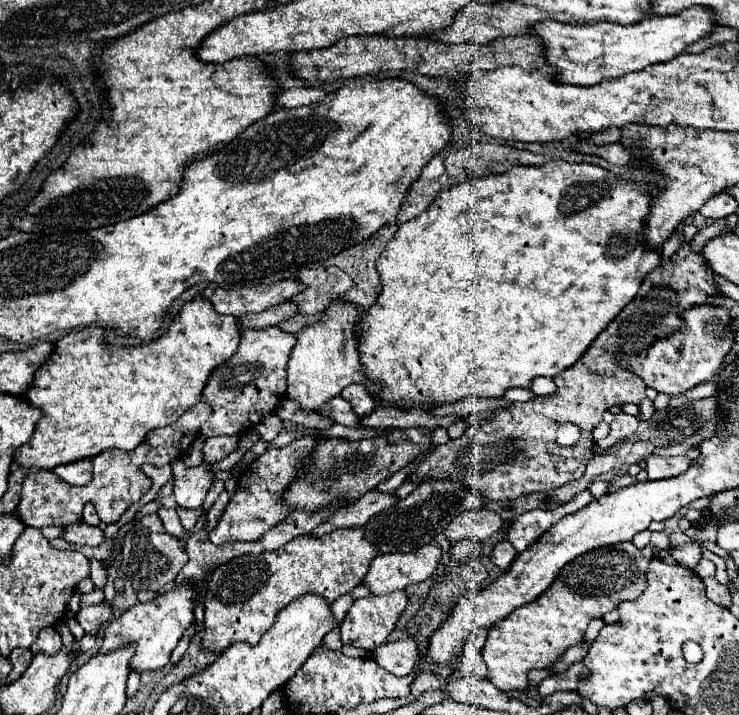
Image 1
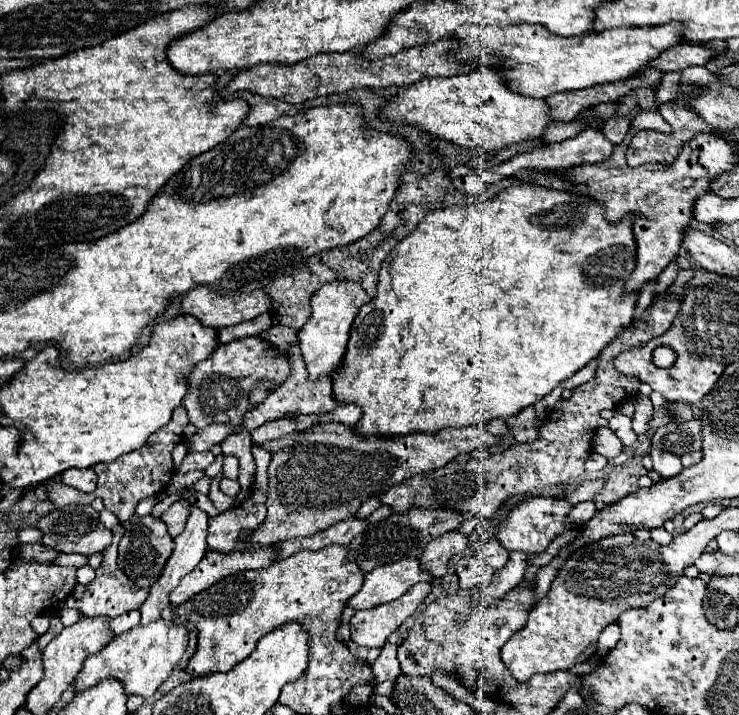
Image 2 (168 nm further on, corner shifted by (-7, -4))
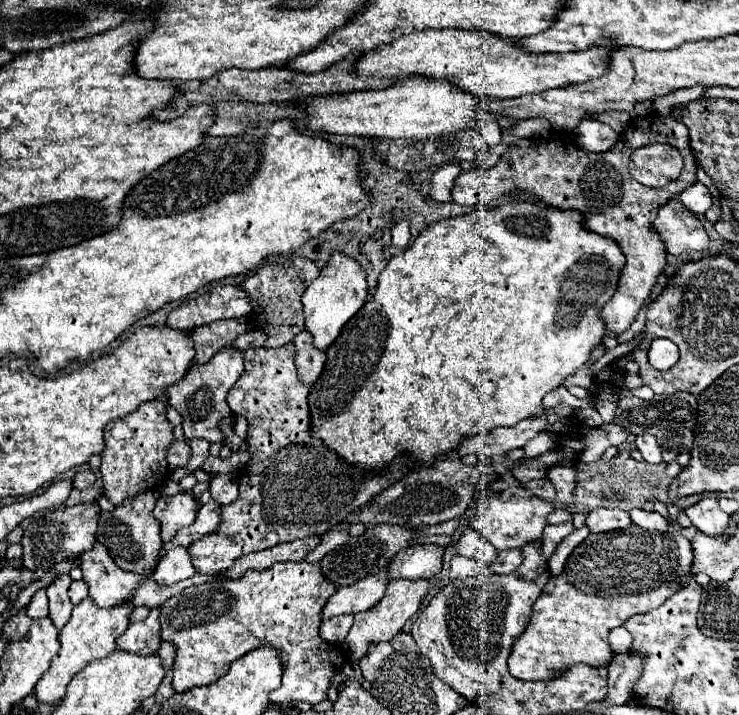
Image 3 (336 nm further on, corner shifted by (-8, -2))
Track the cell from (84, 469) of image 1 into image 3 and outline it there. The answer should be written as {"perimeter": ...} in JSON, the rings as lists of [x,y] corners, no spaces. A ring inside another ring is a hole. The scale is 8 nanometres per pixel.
{"perimeter":[[[84,470],[84,472],[78,472],[72,480],[72,486],[78,488],[78,490],[84,490],[88,486],[92,486],[96,482],[96,476],[90,472],[90,470]]]}

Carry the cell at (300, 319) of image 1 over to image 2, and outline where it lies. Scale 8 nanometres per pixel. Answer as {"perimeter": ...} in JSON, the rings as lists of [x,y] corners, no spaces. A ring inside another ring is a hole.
{"perimeter":[[[271,326],[269,330],[261,332],[259,338],[265,340],[265,342],[271,342],[275,346],[281,344],[281,346],[287,348],[289,344],[293,344],[297,340],[297,332],[295,330],[289,330],[289,328],[283,328],[283,326]]]}

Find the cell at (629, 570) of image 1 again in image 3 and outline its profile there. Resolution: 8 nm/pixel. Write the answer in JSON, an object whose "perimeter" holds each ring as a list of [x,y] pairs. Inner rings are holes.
{"perimeter":[[[614,530],[604,534],[590,534],[580,546],[574,548],[570,558],[564,564],[560,576],[550,576],[540,598],[534,602],[532,618],[526,630],[516,638],[508,670],[518,680],[548,680],[556,674],[566,672],[574,664],[602,666],[612,660],[612,650],[608,646],[608,632],[616,626],[622,626],[630,616],[644,614],[658,608],[668,600],[676,590],[680,590],[680,580],[690,572],[694,560],[692,544],[680,532],[650,532],[650,530]]]}

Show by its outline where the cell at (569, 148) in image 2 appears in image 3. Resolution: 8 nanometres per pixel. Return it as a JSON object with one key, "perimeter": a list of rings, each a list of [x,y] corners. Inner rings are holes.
{"perimeter":[[[584,120],[576,128],[576,146],[590,154],[608,152],[616,144],[616,138],[618,134],[598,120]]]}

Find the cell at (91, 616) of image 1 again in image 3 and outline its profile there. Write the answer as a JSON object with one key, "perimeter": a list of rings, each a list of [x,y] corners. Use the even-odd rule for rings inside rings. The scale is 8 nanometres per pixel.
{"perimeter":[[[96,542],[90,552],[80,554],[80,558],[82,558],[82,566],[80,566],[80,568],[82,568],[84,582],[86,582],[88,588],[90,588],[90,598],[94,598],[94,604],[98,604],[98,606],[102,606],[102,608],[114,608],[114,606],[120,606],[120,604],[124,604],[124,602],[130,602],[134,608],[136,608],[136,606],[148,606],[148,608],[152,608],[152,606],[162,606],[168,598],[172,598],[174,594],[182,592],[184,588],[188,588],[188,586],[192,586],[192,584],[212,582],[212,580],[216,580],[216,578],[220,576],[220,574],[200,574],[200,572],[196,572],[190,580],[182,580],[182,582],[178,582],[178,584],[174,584],[174,586],[160,586],[160,584],[156,584],[152,578],[134,574],[134,572],[124,572],[122,568],[118,568],[118,566],[114,564],[114,560],[110,558],[108,550],[106,550],[100,542]]]}

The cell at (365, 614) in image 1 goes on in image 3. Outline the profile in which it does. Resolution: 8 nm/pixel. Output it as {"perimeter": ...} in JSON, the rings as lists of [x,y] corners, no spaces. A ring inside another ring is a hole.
{"perimeter":[[[392,580],[392,588],[386,590],[384,598],[376,606],[372,606],[366,612],[354,614],[354,624],[344,640],[348,646],[344,648],[346,648],[347,654],[350,654],[350,658],[360,660],[372,644],[392,640],[402,630],[406,620],[410,620],[418,612],[426,594],[428,594],[428,580]]]}

